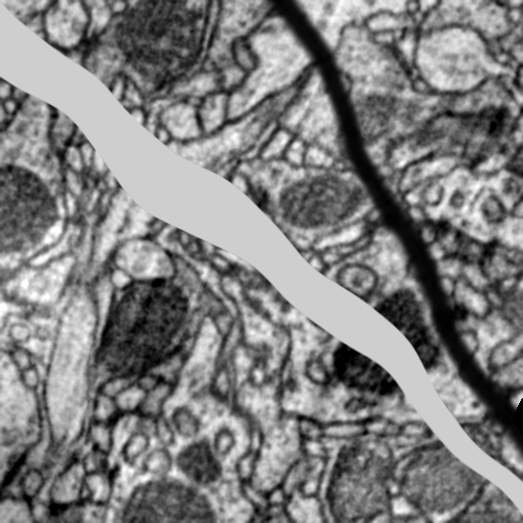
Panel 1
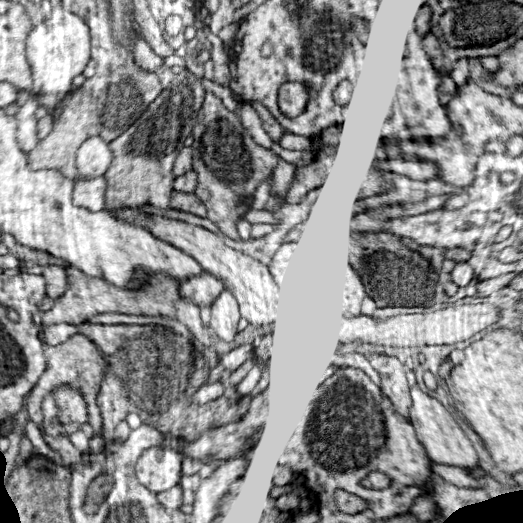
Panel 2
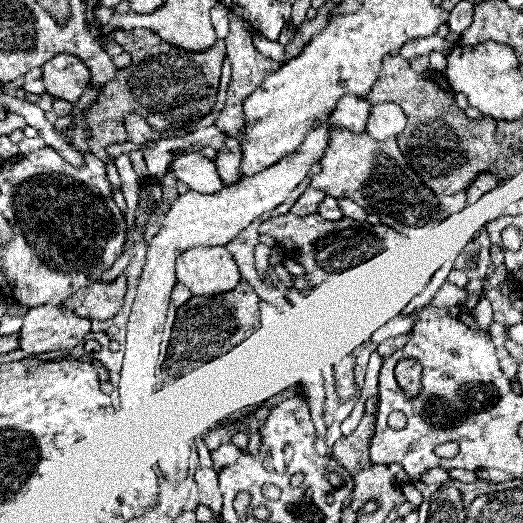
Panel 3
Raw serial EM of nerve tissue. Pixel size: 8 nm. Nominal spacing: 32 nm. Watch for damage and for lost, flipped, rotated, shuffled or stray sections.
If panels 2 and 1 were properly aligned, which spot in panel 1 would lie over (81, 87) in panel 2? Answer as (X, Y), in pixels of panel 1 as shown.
(407, 78)

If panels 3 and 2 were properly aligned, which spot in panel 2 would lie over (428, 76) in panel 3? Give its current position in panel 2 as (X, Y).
(56, 117)

